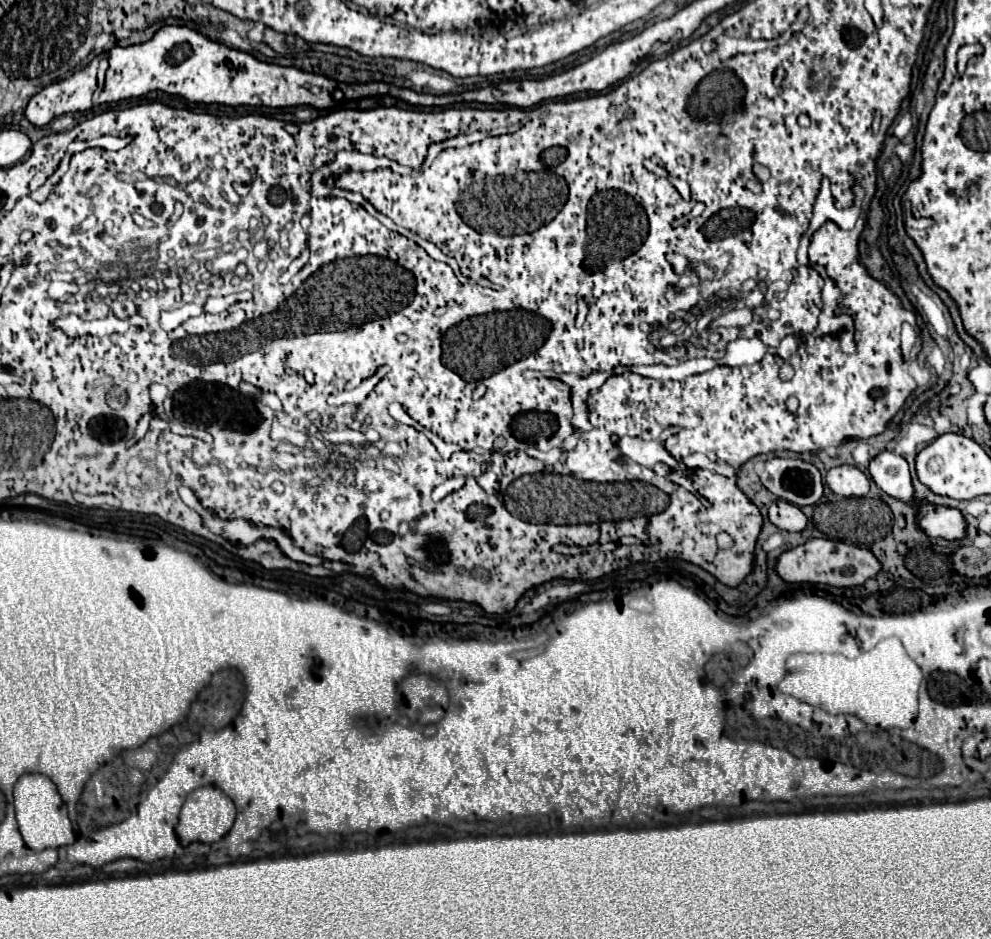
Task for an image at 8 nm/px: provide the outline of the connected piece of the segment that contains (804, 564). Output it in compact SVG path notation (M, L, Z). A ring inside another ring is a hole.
M809 539L805 545L785 551L779 557L777 571L785 581L791 583L823 583L833 587L855 587L875 577L881 571L881 563L869 549L861 549L833 539Z

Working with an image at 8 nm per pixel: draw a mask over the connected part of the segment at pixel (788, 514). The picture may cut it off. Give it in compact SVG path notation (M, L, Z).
M777 499L775 503L771 503L769 521L783 531L803 531L807 527L805 513L797 505L787 503L783 499Z

